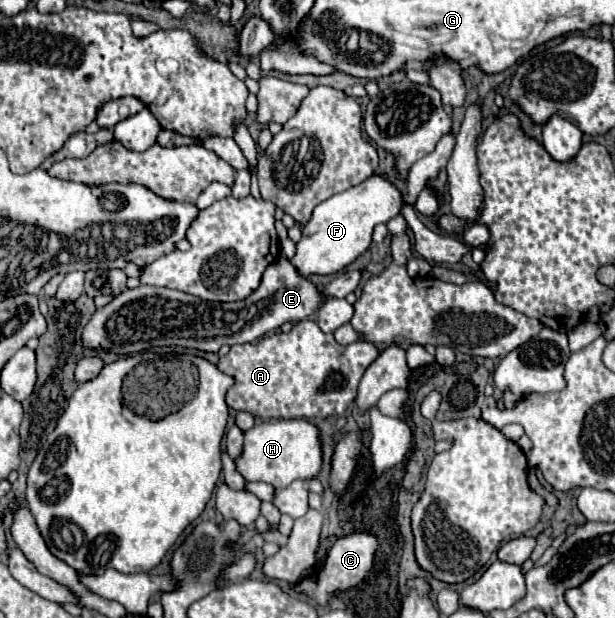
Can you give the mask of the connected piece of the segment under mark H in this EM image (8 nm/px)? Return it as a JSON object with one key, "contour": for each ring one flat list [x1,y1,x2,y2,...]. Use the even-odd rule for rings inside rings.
{"contour":[[304,418,270,420,256,424,244,434,244,450,242,456,236,460,236,466,246,480,262,480,272,484,274,488,286,488,298,478,318,478,322,470,320,430]]}

